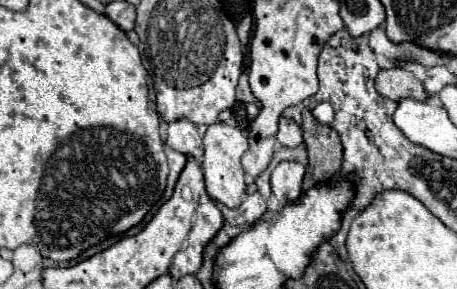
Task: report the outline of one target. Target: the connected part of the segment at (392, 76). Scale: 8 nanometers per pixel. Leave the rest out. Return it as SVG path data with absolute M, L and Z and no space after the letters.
M390 68L390 70L380 70L376 76L376 90L390 100L404 100L404 98L414 98L414 100L428 100L428 94L422 86L422 82L412 74L404 72L402 68Z

